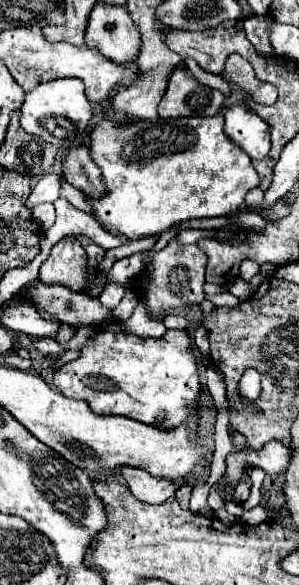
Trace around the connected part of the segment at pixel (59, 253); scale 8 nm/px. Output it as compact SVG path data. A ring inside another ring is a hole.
M66 236L56 242L50 256L40 266L40 280L44 284L60 282L74 292L82 292L94 278L92 272L84 270L86 252L76 236Z

